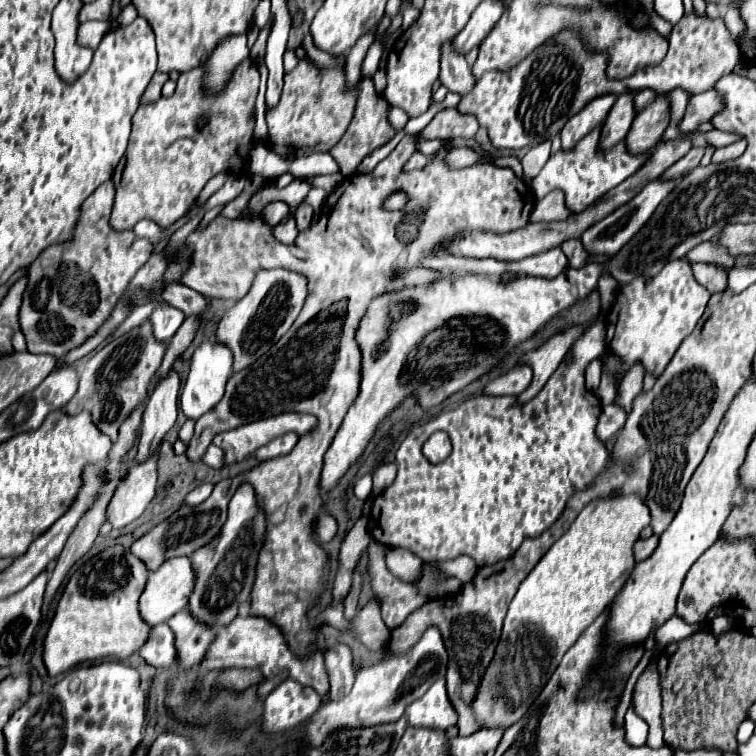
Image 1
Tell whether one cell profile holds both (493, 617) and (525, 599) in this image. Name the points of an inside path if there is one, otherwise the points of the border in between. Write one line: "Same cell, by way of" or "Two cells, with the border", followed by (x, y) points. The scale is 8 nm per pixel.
Two cells, with the border (493, 657), (502, 633), (509, 605), (517, 594), (519, 585), (521, 585), (539, 562)

